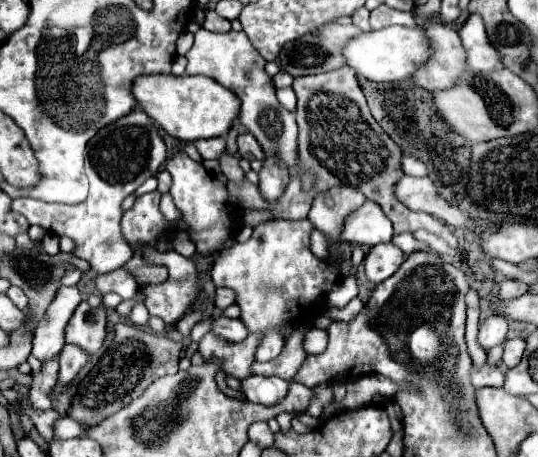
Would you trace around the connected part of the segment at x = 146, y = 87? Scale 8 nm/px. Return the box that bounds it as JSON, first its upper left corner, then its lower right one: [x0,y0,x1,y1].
[134,76,240,142]

